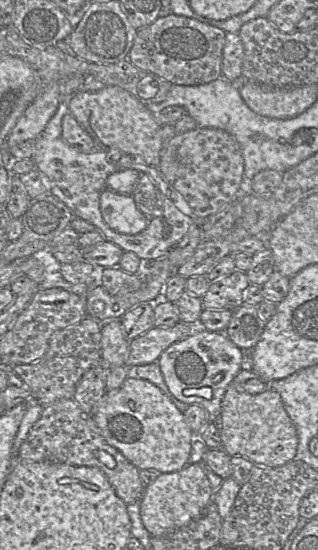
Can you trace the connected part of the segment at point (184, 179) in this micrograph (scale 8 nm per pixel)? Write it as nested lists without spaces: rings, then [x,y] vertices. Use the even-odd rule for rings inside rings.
[[[197,127],[188,132],[176,134],[175,137],[165,142],[160,153],[157,169],[163,180],[168,184],[170,192],[175,190],[179,193],[195,217],[205,219],[240,195],[244,160],[239,143],[230,133],[216,128]]]

